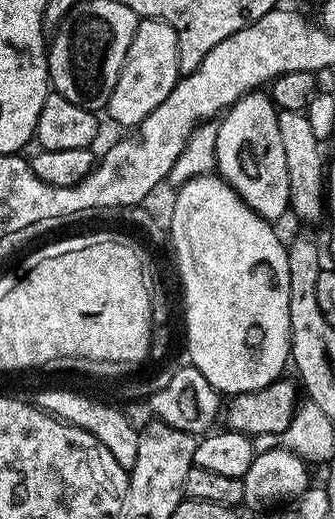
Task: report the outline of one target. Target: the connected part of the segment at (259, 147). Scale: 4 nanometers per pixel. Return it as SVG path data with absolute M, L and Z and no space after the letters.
M265 90L240 97L221 116L216 137L216 171L221 178L261 217L277 221L290 211L288 161L280 141L279 110Z

